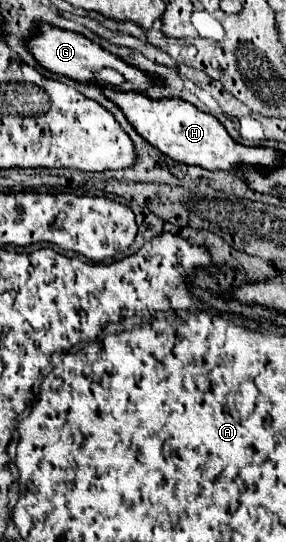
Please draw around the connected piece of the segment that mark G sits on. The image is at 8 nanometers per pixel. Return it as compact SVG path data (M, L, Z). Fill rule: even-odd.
M39 24L37 26L37 36L33 36L33 40L29 40L29 52L31 56L37 60L37 64L41 64L45 70L49 72L55 72L55 74L63 74L63 76L69 76L77 82L83 82L83 84L95 84L95 86L101 86L97 80L95 80L95 72L101 70L101 68L113 68L117 70L121 76L123 76L123 84L119 86L119 90L123 92L145 92L149 86L153 86L153 80L141 72L139 68L135 66L129 66L125 64L121 58L109 54L107 50L103 50L101 46L93 44L91 40L87 40L83 34L77 34L77 32L69 32L69 30L61 30L61 28L53 28L51 24Z

